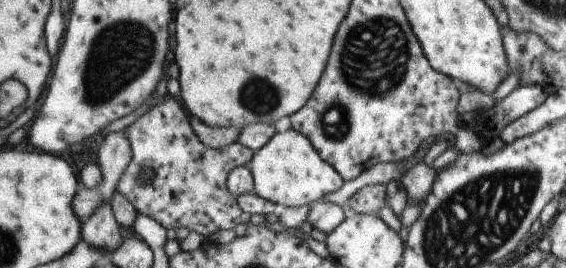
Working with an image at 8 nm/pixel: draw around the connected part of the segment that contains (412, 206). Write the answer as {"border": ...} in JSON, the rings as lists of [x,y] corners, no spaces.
{"border":[[[422,161],[410,166],[399,178],[399,182],[407,192],[406,205],[398,218],[403,228],[410,228],[420,214],[420,202],[430,192],[434,182],[435,170],[429,168]]]}

